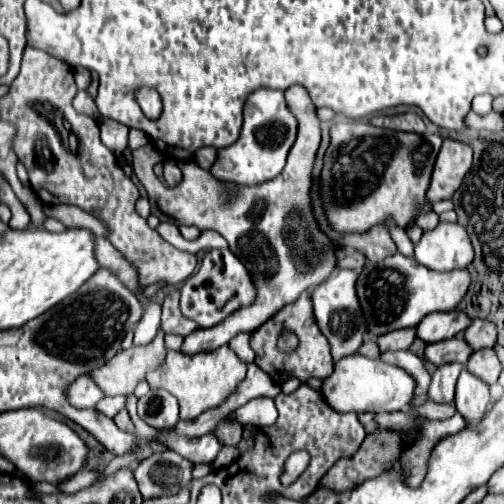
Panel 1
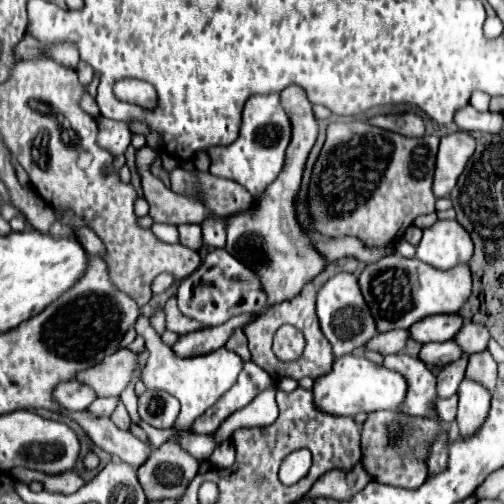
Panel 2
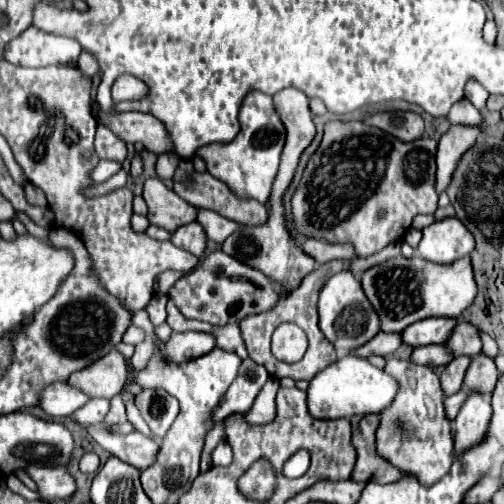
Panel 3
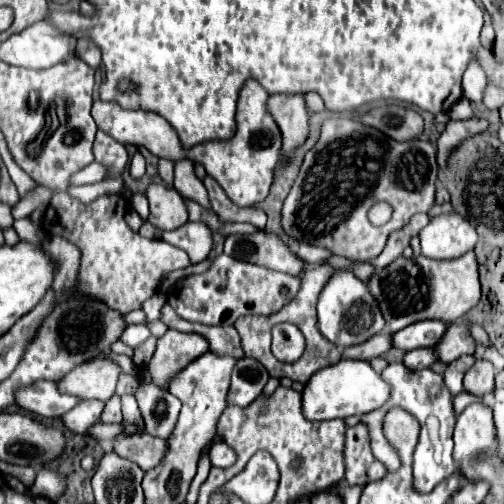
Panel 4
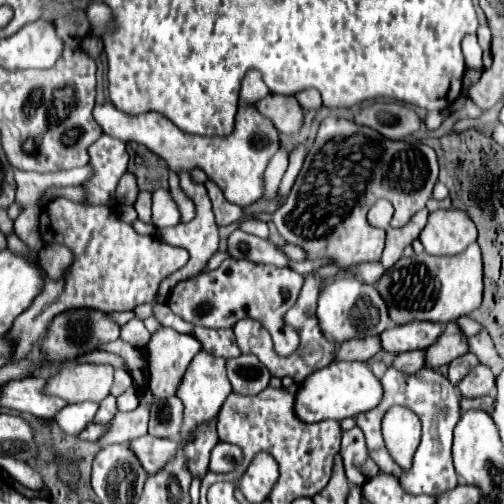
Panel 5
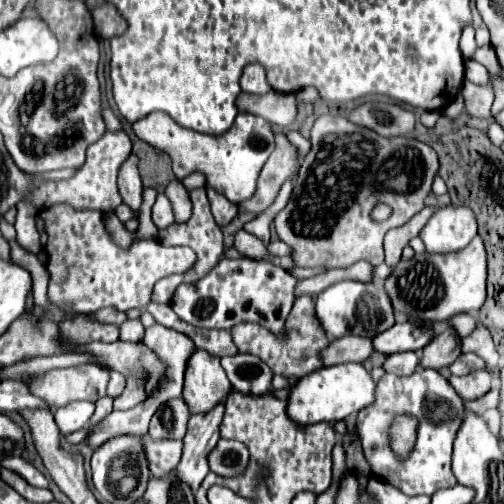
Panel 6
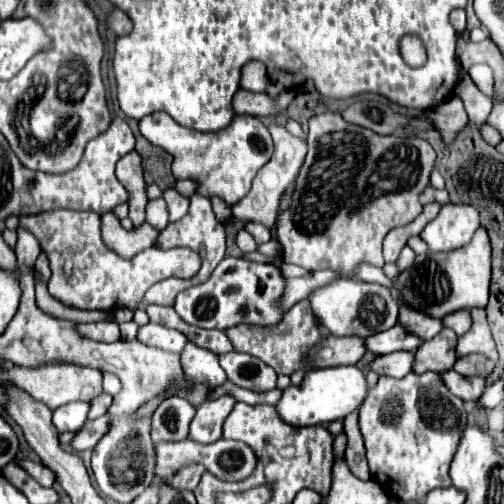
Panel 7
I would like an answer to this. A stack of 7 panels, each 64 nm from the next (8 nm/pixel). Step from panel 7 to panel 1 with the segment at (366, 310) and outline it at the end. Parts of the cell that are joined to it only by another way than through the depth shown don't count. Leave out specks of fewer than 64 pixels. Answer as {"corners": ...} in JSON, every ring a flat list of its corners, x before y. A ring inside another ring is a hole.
{"corners":[[336,270,328,280,324,280,320,286,312,292,312,304,314,304,314,316,320,326,320,332,328,338,332,358,338,362,344,356,354,354,364,338,364,320,360,316,360,306,356,304,356,272,354,270]]}

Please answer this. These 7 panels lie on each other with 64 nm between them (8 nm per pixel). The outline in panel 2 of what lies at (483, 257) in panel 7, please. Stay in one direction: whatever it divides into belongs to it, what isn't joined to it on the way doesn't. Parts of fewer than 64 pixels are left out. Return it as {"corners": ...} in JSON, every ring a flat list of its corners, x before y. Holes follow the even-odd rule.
{"corners":[[390,254,374,264,368,264,360,272,358,284,378,332,410,328,432,314,456,314,472,292,468,264,458,264,448,272,440,272,416,258,404,258,400,254]]}

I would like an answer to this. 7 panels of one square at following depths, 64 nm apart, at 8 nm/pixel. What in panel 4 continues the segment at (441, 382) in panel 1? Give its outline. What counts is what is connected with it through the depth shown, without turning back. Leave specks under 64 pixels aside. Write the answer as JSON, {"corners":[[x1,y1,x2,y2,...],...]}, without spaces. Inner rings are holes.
{"corners":[[462,356,456,362,450,362,446,372,444,372,444,384,448,386,450,394,456,396,462,390,462,378,466,374,466,370,474,364,474,356]]}

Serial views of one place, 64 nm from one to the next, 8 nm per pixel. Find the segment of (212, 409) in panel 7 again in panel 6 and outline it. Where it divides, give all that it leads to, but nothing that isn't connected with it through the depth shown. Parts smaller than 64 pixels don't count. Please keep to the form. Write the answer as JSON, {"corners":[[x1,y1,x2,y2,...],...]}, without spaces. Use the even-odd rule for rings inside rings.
{"corners":[[224,402,216,406,208,416,194,416,188,422,188,432,184,436,184,450,182,450,182,460,176,468,176,474,180,480,192,486,196,490,200,482,206,478,210,472,208,468,208,454,220,440,220,420,224,414]]}

